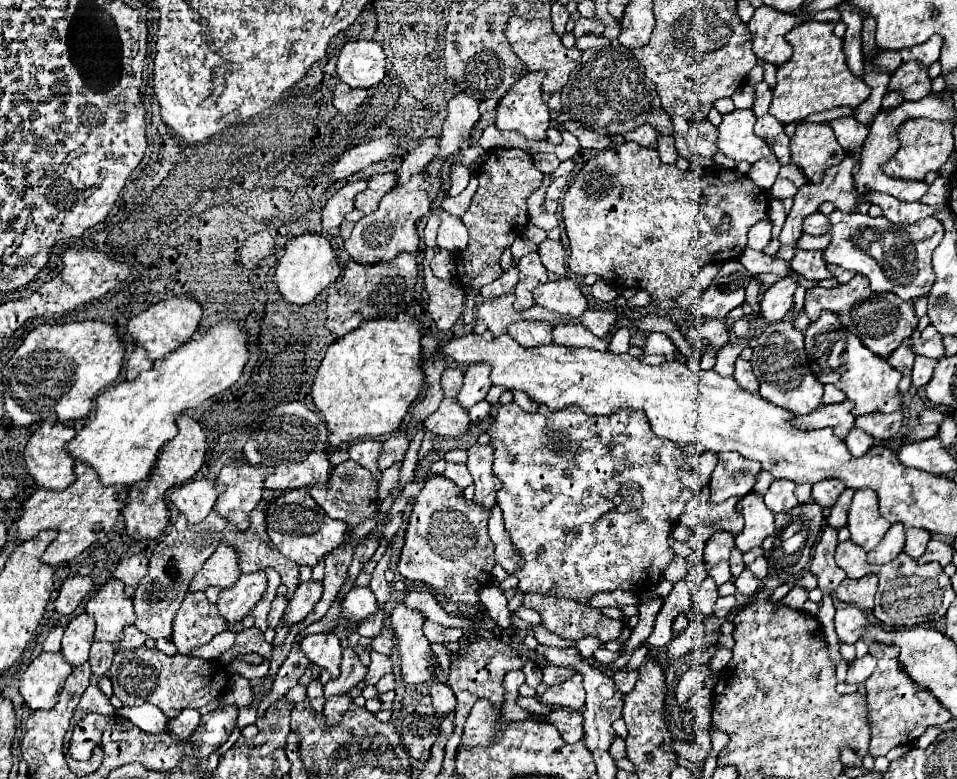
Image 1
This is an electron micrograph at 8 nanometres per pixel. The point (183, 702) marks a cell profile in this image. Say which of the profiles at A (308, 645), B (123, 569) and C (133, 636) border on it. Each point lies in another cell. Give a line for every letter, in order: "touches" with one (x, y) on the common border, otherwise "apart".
A: apart
B: apart
C: touches (131, 648)

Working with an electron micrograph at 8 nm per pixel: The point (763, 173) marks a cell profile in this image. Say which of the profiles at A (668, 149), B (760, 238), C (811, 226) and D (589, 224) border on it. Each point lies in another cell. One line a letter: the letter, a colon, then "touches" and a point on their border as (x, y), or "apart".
A: apart
B: apart
C: apart
D: touches (757, 184)

